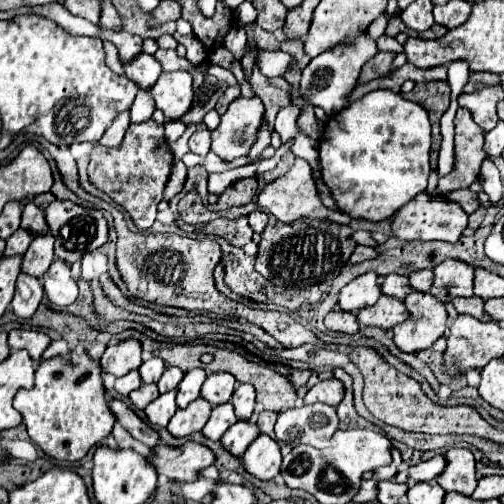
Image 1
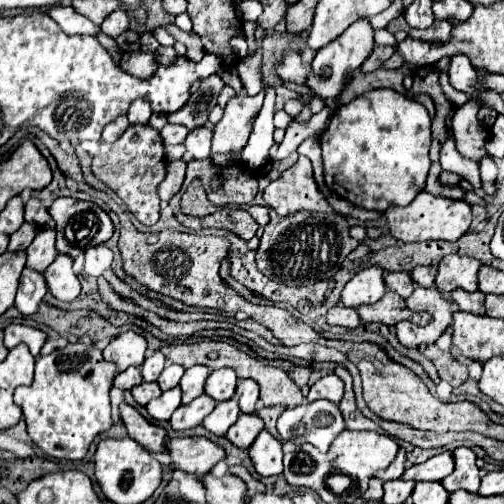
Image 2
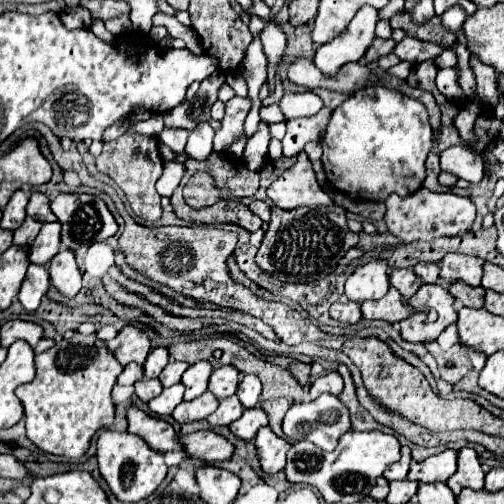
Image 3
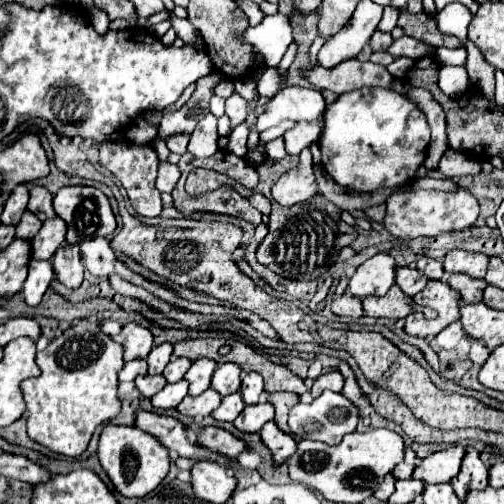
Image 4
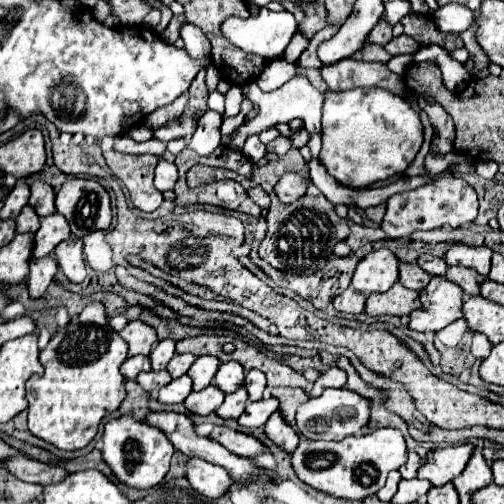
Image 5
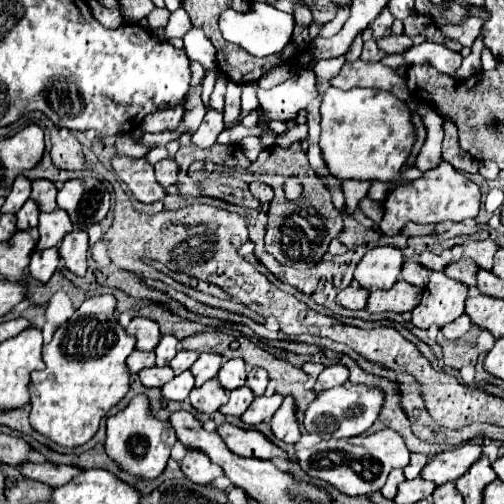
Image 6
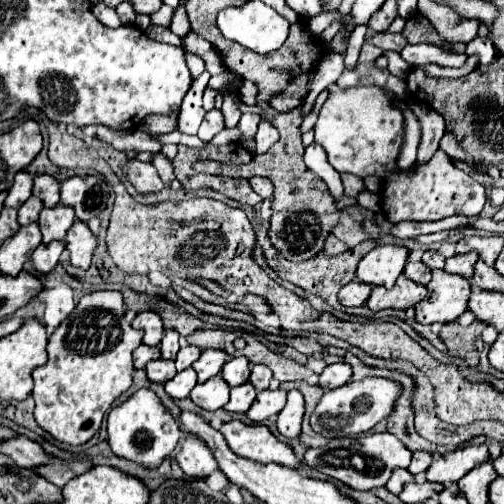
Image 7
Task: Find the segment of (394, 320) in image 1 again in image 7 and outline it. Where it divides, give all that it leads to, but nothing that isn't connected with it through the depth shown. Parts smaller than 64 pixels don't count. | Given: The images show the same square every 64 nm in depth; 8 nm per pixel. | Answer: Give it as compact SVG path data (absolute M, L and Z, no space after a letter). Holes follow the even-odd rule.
M400 276L394 284L394 288L372 288L372 294L368 298L368 308L372 312L384 310L384 308L396 308L396 310L406 310L416 306L422 298L426 296L426 286L422 284L412 284L406 276Z

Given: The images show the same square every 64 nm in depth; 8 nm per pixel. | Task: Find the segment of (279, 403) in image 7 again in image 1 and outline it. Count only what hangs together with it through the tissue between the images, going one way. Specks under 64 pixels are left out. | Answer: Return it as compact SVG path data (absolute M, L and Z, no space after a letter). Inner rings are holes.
M236 422L234 426L230 426L224 436L220 438L220 444L232 454L232 456L240 456L244 452L244 448L248 448L248 444L252 440L256 440L258 436L258 426L250 424L250 422Z

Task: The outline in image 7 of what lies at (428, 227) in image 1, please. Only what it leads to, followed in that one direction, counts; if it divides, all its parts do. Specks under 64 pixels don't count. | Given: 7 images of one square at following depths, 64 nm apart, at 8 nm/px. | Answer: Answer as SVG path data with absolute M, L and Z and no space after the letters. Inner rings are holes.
M438 150L434 158L422 166L416 166L416 174L408 176L406 172L390 174L380 192L382 214L390 224L402 220L442 220L448 216L478 216L486 204L486 188L478 184L472 176L458 170L454 162Z

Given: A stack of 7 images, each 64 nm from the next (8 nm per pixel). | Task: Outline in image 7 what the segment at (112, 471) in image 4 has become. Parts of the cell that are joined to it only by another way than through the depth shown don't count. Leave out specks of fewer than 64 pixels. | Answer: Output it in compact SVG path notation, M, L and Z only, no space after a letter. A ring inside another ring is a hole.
M148 388L138 390L124 404L120 404L118 408L112 408L108 414L108 444L112 452L144 468L150 468L150 470L158 468L164 462L164 458L174 450L178 438L180 438L180 428L174 416L170 416L164 410L158 396Z

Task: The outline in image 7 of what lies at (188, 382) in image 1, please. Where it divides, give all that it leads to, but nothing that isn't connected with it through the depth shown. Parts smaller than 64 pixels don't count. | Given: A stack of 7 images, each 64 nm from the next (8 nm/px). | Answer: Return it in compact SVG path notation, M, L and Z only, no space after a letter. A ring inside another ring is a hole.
M204 350L202 356L192 364L192 368L198 374L198 382L206 382L208 378L216 376L220 372L220 368L224 366L224 362L228 360L228 354L220 352L220 350Z

